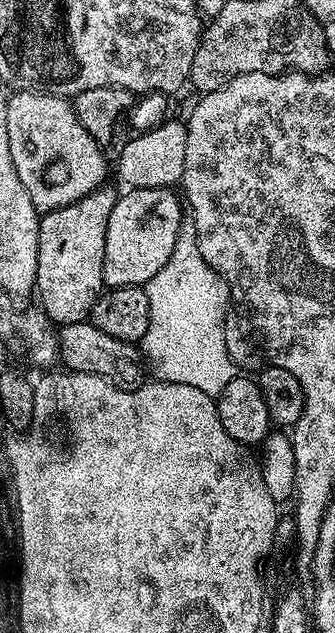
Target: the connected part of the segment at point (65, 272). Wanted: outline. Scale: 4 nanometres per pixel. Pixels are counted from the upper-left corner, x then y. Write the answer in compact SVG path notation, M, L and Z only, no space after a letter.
M104 184L65 208L46 211L39 219L35 290L39 294L38 305L59 326L84 321L105 289L105 228L116 197L117 190L111 184Z

